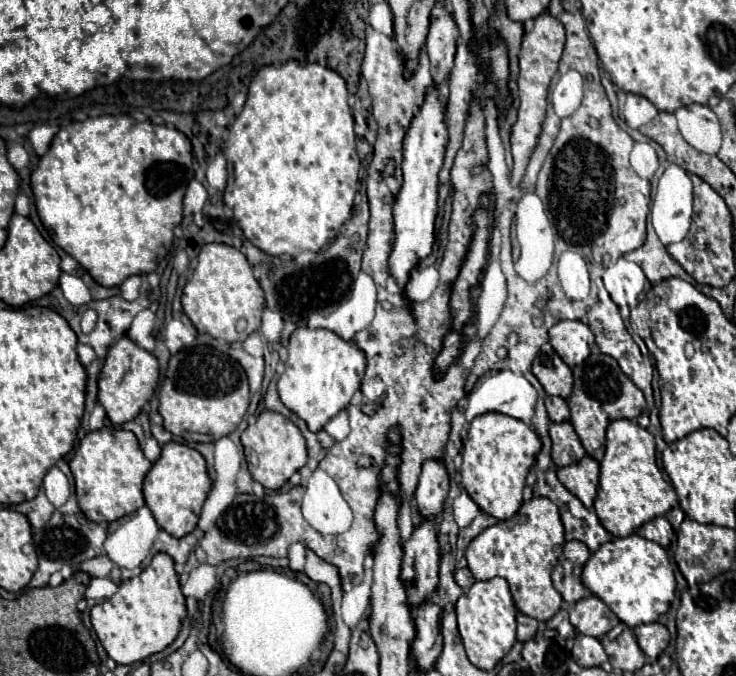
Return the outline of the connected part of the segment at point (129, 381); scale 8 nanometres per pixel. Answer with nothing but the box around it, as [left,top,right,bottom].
[98,337,158,425]

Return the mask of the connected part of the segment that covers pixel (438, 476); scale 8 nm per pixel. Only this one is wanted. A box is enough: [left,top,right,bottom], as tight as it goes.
[414,459,448,515]

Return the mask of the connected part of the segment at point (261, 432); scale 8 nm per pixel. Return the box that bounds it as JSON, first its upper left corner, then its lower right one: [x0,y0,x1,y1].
[242,411,308,489]

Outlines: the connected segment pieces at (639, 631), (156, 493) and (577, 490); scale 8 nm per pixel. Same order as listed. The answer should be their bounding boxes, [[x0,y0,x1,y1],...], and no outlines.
[[634,623,670,659],[144,443,212,537],[558,457,600,509]]

